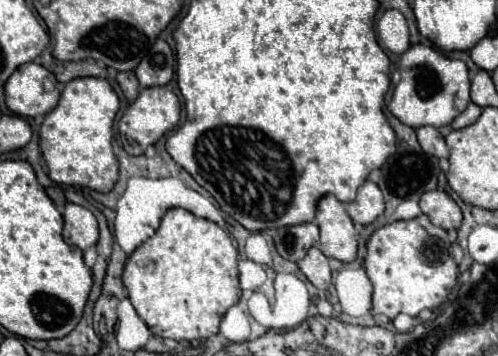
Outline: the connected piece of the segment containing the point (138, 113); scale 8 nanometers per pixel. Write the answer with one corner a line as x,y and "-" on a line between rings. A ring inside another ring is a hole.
165,86
143,88
119,120
119,132
141,148
155,144
181,116
177,96

